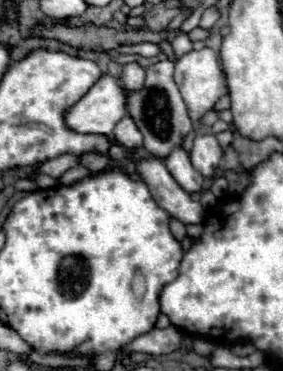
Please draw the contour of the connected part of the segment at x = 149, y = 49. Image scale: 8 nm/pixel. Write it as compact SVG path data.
M143 42L136 45L119 45L116 50L122 54L139 54L144 57L152 57L160 53L158 44Z

